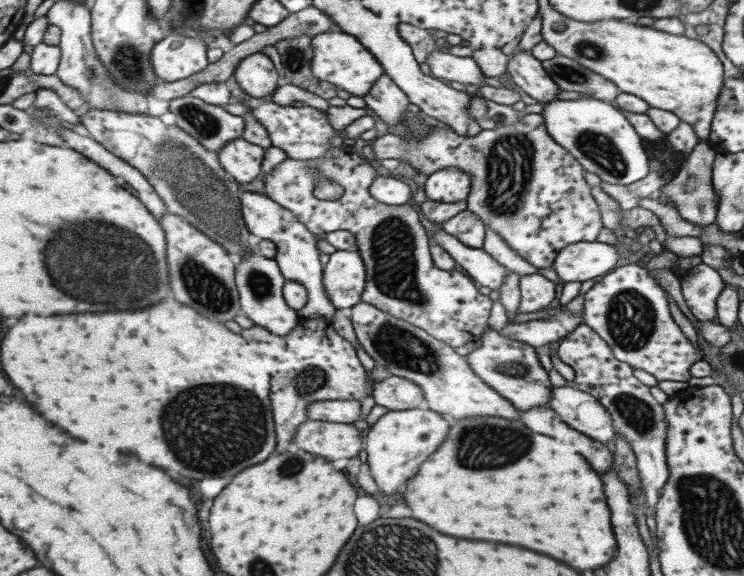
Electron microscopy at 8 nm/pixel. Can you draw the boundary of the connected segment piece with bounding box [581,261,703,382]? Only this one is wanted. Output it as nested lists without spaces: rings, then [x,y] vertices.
[[[629,261],[598,278],[584,300],[582,322],[607,343],[613,358],[632,369],[644,370],[657,381],[687,382],[691,364],[703,360],[701,349],[696,350],[669,315],[665,292],[641,262]]]

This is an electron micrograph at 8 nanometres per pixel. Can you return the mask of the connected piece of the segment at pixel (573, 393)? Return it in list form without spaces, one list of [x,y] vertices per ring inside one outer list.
[[[569,383],[559,387],[551,386],[548,406],[567,426],[589,438],[604,443],[615,437],[609,413],[597,403],[594,396],[575,389]]]

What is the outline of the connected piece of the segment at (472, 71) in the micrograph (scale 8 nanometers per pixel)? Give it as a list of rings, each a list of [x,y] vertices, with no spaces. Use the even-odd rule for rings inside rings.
[[[441,51],[430,52],[426,64],[432,77],[443,82],[458,81],[461,84],[482,84],[484,75],[471,57],[453,56]]]

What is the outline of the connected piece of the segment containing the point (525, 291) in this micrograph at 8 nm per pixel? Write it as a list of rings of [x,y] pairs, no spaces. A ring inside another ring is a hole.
[[[539,273],[520,276],[518,281],[520,300],[516,312],[527,314],[547,309],[555,300],[555,285]]]

